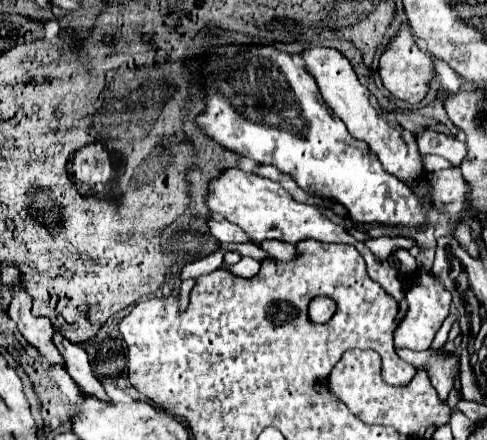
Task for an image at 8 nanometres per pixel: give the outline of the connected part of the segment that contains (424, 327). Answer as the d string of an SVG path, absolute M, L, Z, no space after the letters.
M424 270L416 272L412 286L414 286L414 292L406 294L406 300L408 300L406 318L394 331L394 346L395 348L410 348L410 350L428 350L436 332L440 330L442 322L446 320L450 312L452 300L450 300L450 292L446 292L438 282L434 282Z

